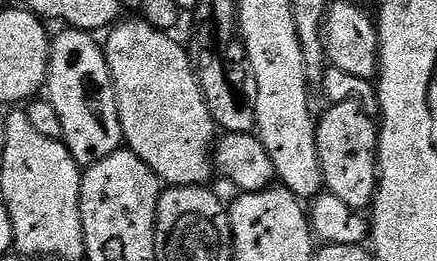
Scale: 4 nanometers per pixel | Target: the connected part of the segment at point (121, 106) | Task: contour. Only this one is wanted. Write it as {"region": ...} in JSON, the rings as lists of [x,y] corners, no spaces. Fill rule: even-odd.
{"region":[[[124,18],[122,21],[115,24],[110,28],[108,35],[103,45],[104,55],[107,59],[107,67],[110,69],[111,76],[113,77],[115,95],[118,97],[118,111],[121,117],[122,131],[124,142],[126,146],[134,152],[139,159],[145,161],[145,165],[149,165],[149,169],[154,175],[158,175],[164,184],[171,187],[197,187],[200,185],[210,184],[211,173],[213,174],[213,148],[217,142],[217,128],[213,117],[207,108],[207,102],[203,96],[203,90],[199,87],[199,80],[196,72],[193,70],[193,59],[187,56],[187,51],[178,43],[177,40],[171,39],[172,37],[166,31],[158,31],[157,28],[152,27],[146,21],[138,21],[134,23],[133,20]]]}

